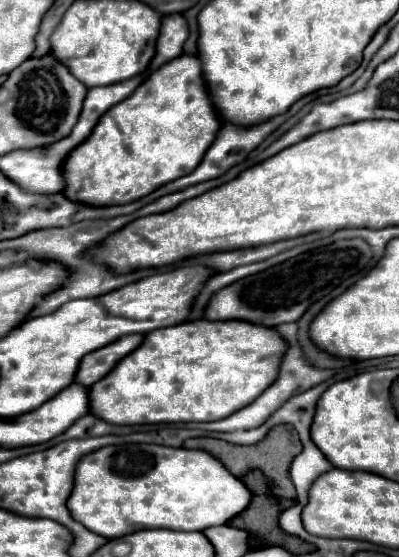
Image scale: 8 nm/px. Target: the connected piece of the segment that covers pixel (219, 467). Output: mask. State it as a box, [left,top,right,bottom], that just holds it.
[68,443,250,539]

